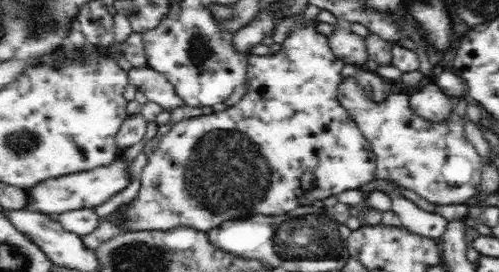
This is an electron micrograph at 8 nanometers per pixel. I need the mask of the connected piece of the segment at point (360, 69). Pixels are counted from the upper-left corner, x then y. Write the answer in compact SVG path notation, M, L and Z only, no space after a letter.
M316 20L307 23L306 26L301 25L299 28L291 29L286 35L286 39L281 44L279 51L267 56L250 54L248 59L247 89L245 95L241 97L239 103L235 103L233 107L228 107L224 112L213 112L211 115L199 115L185 118L175 123L171 130L161 136L158 146L148 157L141 172L140 186L137 195L128 201L125 207L118 211L114 216L114 226L119 231L135 232L144 230L163 230L174 229L175 227L189 227L193 230L205 232L211 227L221 225L223 221L231 219L243 219L251 217L251 215L283 215L293 213L298 207L310 205L315 200L323 200L332 195L337 195L343 191L354 189L358 191L361 187L370 184L377 179L376 159L369 142L365 139L359 124L353 119L353 114L349 112L339 101L340 85L347 78L355 79L355 83L363 90L363 92L371 99L373 103L384 102L392 93L396 92L394 84L387 79L383 79L377 72L367 70L367 67L361 64L348 64L340 60L333 53L328 44L327 38L320 34L316 28Z

